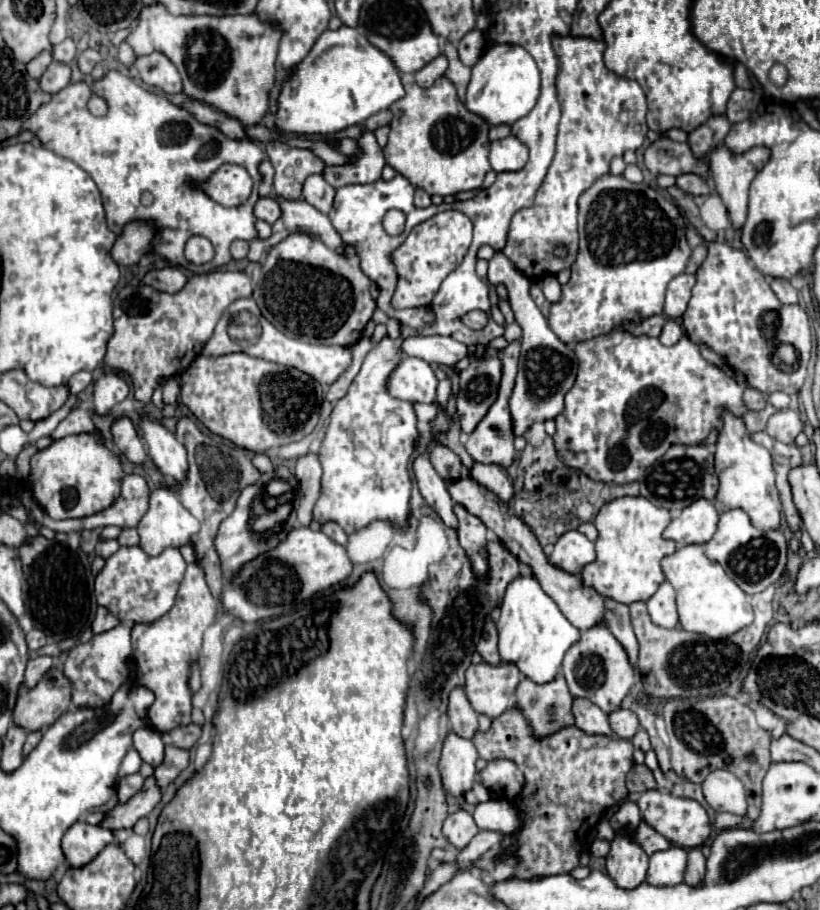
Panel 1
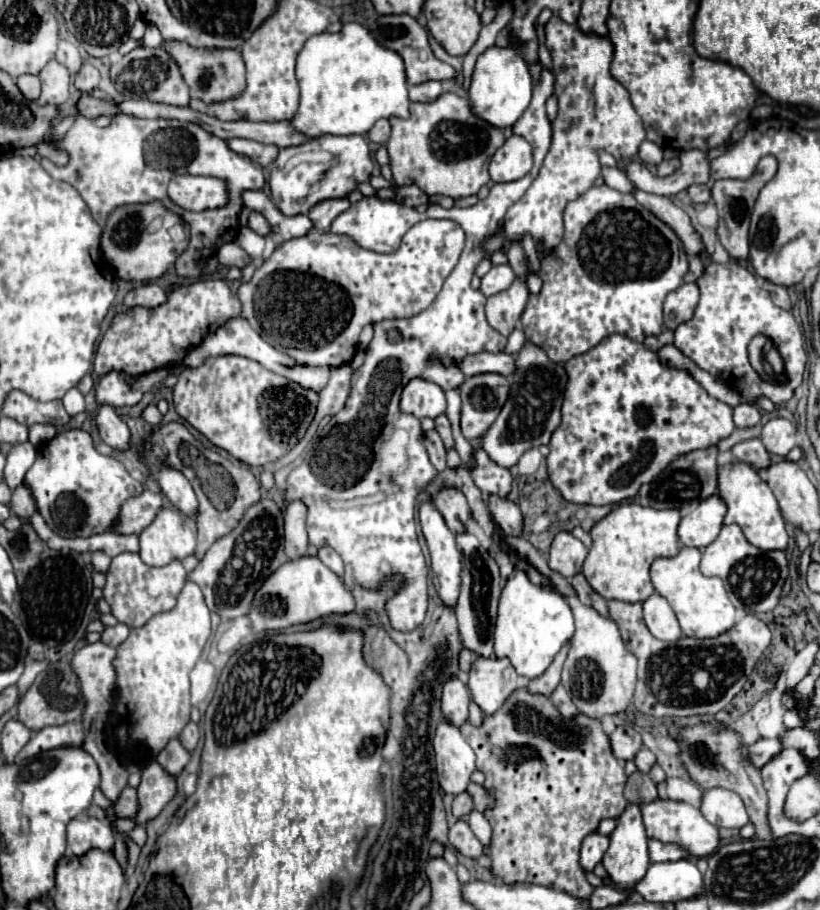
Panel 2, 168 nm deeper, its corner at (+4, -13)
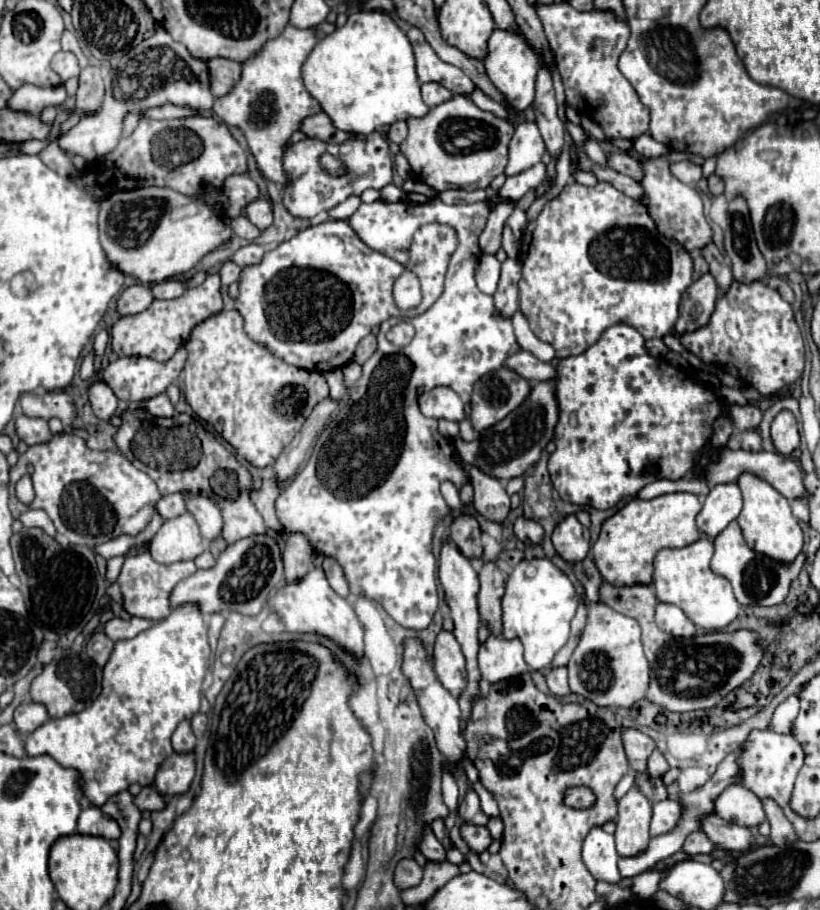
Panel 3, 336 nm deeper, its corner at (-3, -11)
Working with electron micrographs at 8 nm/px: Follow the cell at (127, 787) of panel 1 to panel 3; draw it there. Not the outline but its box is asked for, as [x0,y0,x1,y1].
[134,787,166,811]

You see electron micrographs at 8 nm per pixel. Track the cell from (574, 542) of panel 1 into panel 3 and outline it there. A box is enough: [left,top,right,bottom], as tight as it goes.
[552,515,590,565]

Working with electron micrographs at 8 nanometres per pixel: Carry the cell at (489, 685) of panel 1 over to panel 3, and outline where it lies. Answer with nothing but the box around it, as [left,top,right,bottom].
[478,635,530,685]

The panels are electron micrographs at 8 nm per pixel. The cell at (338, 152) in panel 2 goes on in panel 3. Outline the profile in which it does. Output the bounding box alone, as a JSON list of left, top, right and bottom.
[282,131,392,217]

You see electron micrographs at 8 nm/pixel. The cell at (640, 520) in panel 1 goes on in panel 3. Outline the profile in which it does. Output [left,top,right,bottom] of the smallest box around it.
[592,493,702,585]

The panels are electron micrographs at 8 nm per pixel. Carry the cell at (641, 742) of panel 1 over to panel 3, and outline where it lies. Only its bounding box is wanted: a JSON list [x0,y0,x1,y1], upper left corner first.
[648,749,668,777]

